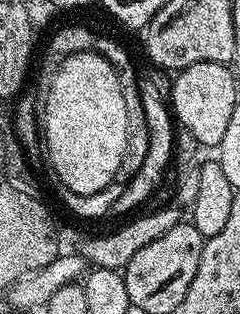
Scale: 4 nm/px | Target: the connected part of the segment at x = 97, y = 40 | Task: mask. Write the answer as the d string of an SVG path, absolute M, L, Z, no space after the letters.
M65 24L49 40L49 53L45 56L47 68L41 72L42 81L48 82L53 77L53 69L58 68L66 56L73 56L76 52L97 52L117 69L117 76L121 79L123 102L127 102L127 150L117 171L117 180L130 180L132 176L139 174L139 166L143 166L143 157L147 154L147 118L143 118L143 106L139 102L138 69L133 68L133 60L129 57L128 50L119 41L112 40L101 32L92 32L85 24Z

